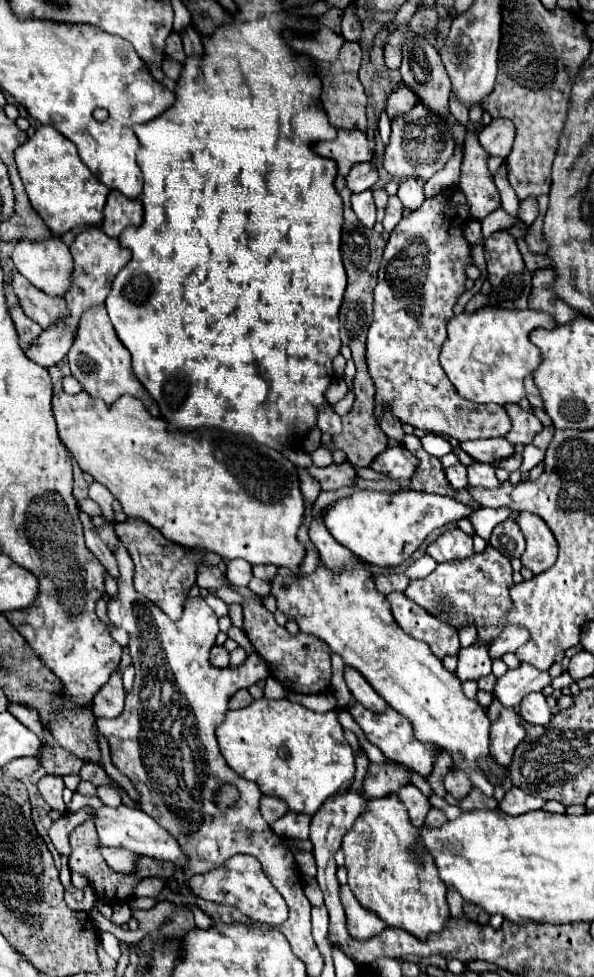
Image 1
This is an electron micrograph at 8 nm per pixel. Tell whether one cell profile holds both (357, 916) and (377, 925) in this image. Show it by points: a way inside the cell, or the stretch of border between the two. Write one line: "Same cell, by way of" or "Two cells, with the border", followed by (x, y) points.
Same cell, by way of (367, 922)

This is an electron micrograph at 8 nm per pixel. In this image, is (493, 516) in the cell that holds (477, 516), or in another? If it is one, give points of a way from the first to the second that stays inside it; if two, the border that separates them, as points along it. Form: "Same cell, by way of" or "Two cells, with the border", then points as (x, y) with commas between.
Same cell, by way of (485, 515)

